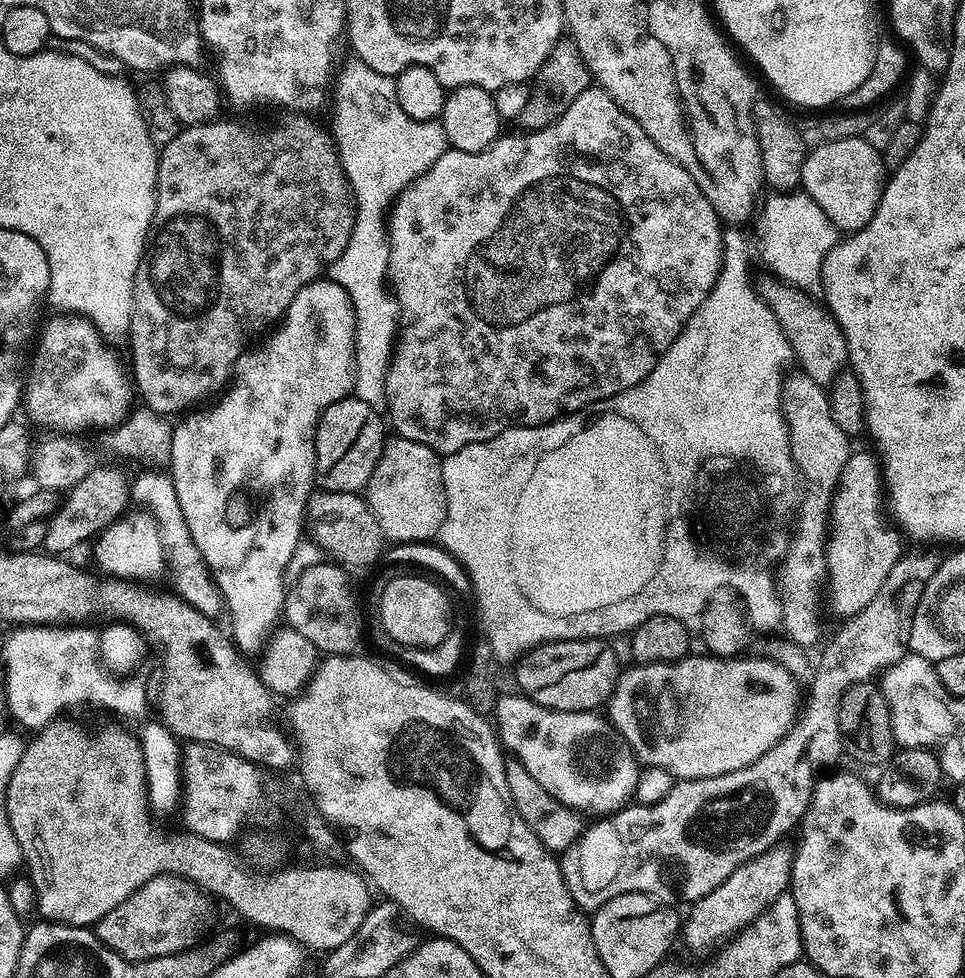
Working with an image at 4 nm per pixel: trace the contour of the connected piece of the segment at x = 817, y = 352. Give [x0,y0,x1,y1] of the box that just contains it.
[758,278,848,386]

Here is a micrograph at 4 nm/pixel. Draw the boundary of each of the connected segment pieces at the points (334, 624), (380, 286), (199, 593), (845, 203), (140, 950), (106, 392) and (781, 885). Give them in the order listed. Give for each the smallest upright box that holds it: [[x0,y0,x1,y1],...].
[[283,562,360,656],[330,58,449,410],[130,470,225,618],[800,136,886,234],[94,876,212,960],[22,314,134,434],[682,843,794,948]]

